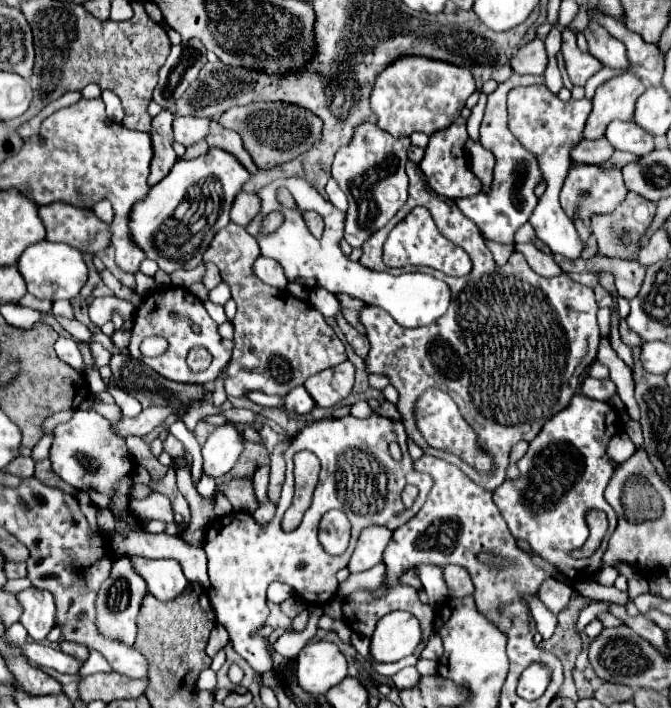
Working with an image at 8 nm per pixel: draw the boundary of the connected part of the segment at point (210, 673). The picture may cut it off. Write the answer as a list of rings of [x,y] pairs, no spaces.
[[[208,668],[203,670],[197,680],[197,687],[201,690],[212,691],[217,684],[216,672]]]

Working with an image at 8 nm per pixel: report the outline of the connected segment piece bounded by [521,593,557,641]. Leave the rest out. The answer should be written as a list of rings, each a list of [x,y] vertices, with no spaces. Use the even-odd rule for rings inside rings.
[[[525,593],[521,595],[521,601],[529,607],[531,611],[531,617],[535,619],[537,623],[537,631],[543,635],[543,641],[547,641],[551,635],[553,635],[553,629],[557,625],[557,617],[551,615],[551,611],[547,611],[541,601],[537,599],[537,595],[531,595],[531,593]]]

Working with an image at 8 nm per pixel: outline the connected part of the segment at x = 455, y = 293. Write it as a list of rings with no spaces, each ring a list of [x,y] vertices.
[[[407,161],[407,177],[407,203],[383,229],[375,231],[363,243],[359,263],[373,271],[387,271],[391,275],[401,273],[401,269],[387,269],[381,259],[387,229],[393,229],[401,219],[405,219],[413,207],[423,205],[429,209],[439,233],[465,249],[473,261],[473,269],[465,277],[447,277],[441,271],[427,271],[427,275],[433,275],[451,287],[449,311],[431,325],[407,329],[387,315],[387,311],[365,305],[361,311],[361,323],[365,325],[371,341],[371,351],[365,361],[367,371],[391,379],[391,385],[399,391],[397,409],[403,415],[405,431],[415,443],[425,439],[417,431],[417,399],[433,387],[447,392],[468,424],[477,423],[483,429],[483,448],[486,451],[489,449],[487,452],[496,463],[493,473],[501,473],[501,477],[505,475],[506,478],[513,443],[521,439],[531,441],[553,415],[569,407],[573,395],[577,393],[580,374],[597,357],[599,307],[595,293],[565,273],[551,279],[539,277],[517,251],[503,267],[499,267],[483,243],[475,223],[461,215],[453,201],[433,195],[417,163]]]

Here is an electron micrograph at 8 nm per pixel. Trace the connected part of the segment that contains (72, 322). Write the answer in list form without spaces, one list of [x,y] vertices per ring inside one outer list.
[[[49,313],[51,317],[55,317],[75,339],[79,339],[79,341],[87,341],[87,339],[91,339],[91,331],[83,325],[83,323],[79,323],[77,319],[67,319],[67,317],[59,317],[59,315],[53,315],[53,313]]]

